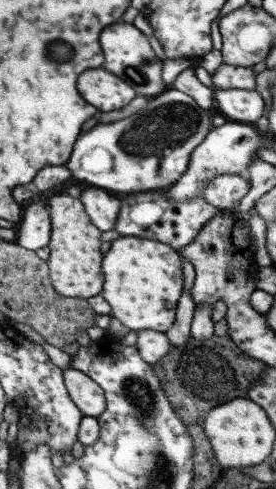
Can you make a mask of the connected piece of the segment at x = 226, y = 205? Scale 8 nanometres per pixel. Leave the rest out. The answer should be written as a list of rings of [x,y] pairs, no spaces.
[[[224,173],[210,181],[202,197],[210,205],[221,207],[221,211],[237,212],[249,188],[250,182],[247,176]]]

